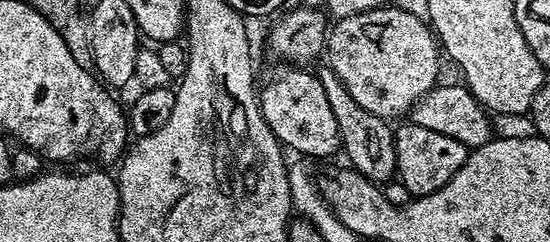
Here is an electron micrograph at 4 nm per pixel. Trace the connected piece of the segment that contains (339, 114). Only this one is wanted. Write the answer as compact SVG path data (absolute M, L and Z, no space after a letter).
M331 67L319 70L318 76L322 91L326 91L326 100L330 102L330 111L334 111L334 121L338 123L342 153L348 156L347 164L371 181L387 183L393 180L396 177L396 134L393 126L385 118L370 115L366 107L358 107L354 95L346 91L342 79L338 79Z

